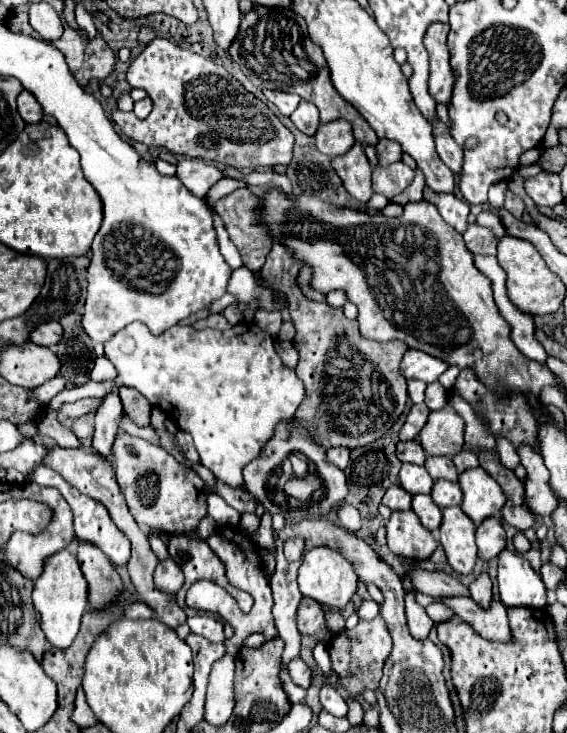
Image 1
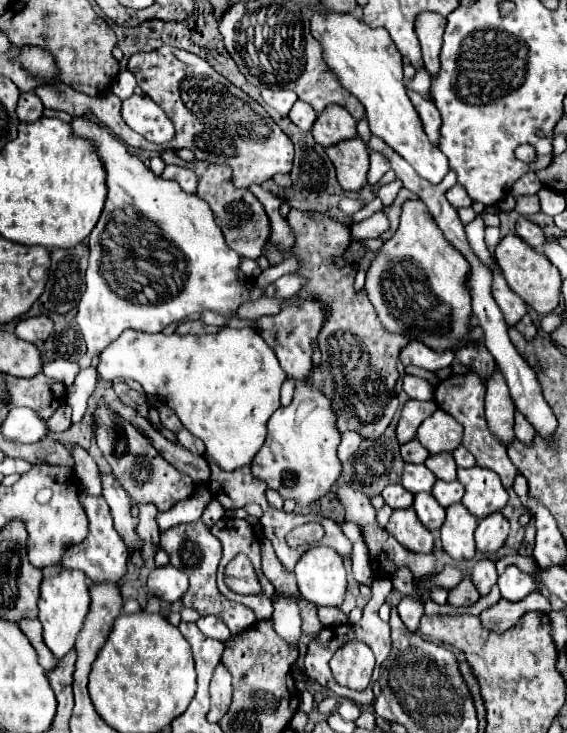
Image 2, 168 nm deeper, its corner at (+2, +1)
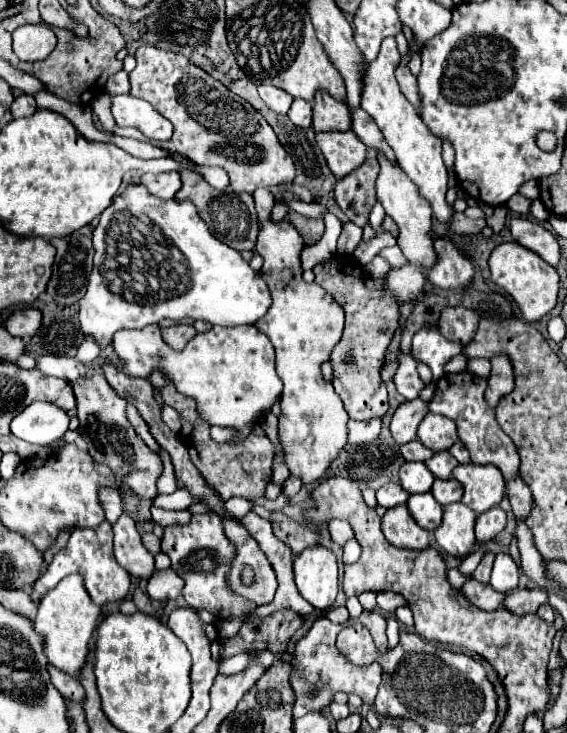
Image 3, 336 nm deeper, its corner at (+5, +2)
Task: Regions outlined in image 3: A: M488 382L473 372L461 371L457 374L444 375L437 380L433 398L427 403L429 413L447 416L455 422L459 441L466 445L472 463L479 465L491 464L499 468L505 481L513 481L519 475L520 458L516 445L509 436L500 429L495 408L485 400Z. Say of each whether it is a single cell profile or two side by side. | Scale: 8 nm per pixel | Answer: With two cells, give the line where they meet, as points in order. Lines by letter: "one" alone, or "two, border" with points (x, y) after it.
A: one

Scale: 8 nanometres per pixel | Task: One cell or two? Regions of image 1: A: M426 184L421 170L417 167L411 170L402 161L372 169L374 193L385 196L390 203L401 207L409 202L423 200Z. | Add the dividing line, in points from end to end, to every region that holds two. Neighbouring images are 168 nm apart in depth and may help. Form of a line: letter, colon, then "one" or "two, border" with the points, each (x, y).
A: two, border (414, 170), (411, 181), (400, 193), (393, 195), (389, 199)

